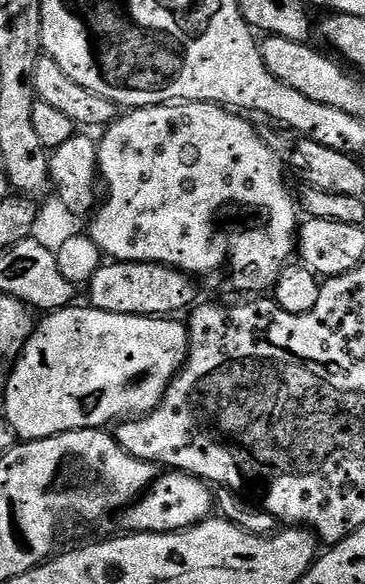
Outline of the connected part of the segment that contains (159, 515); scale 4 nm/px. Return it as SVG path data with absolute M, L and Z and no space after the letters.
M170 470L168 473L158 474L148 490L120 512L119 518L125 526L122 528L129 533L167 533L182 531L203 522L210 518L214 507L215 495L210 484L198 479L196 475Z

